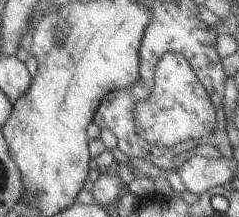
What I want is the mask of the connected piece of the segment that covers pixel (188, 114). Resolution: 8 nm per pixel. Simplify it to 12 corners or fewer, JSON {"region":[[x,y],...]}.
{"region":[[185,57],[156,73],[137,134],[171,148],[215,133],[216,108]]}

